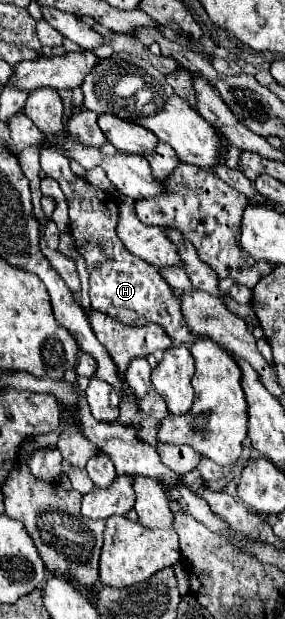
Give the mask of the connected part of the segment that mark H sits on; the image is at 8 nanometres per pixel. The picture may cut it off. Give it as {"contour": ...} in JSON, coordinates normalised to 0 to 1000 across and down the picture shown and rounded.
{"contour":[[[161,237],[140,244],[140,267],[168,286],[189,286],[246,334],[246,380],[260,386],[267,405],[295,415],[309,441],[316,441],[316,486],[323,499],[351,502],[435,525],[512,525],[547,522],[561,525],[582,541],[611,554],[681,554],[695,541],[681,541],[639,512],[632,499],[632,477],[575,454],[561,438],[512,425],[505,418],[463,412],[407,380],[407,357],[414,357],[414,328],[407,318],[337,305],[302,289],[267,286],[246,276],[239,257],[196,244],[189,237]]]}

